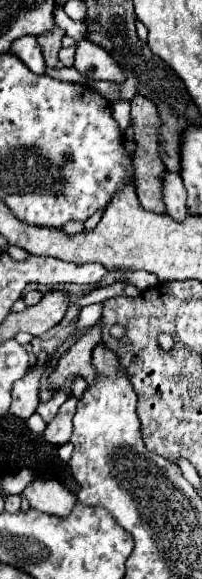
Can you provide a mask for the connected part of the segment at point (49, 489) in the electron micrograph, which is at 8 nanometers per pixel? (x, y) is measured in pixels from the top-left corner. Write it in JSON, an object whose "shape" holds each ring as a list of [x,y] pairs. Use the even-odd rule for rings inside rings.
{"shape":[[[37,479],[27,485],[23,495],[35,509],[57,517],[67,517],[73,511],[73,503],[77,503],[77,497],[55,479]]]}

